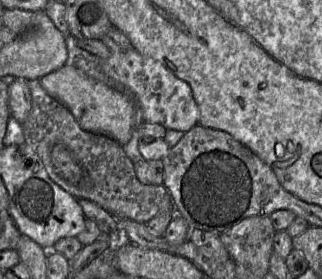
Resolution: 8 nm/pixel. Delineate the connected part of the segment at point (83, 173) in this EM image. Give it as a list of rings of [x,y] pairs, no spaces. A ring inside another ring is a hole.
[[[38,80],[28,81],[31,109],[22,124],[25,145],[40,158],[50,179],[77,199],[90,200],[117,219],[146,224],[160,212],[175,211],[163,184],[141,184],[131,160],[114,139],[84,131],[66,106],[48,95]]]

